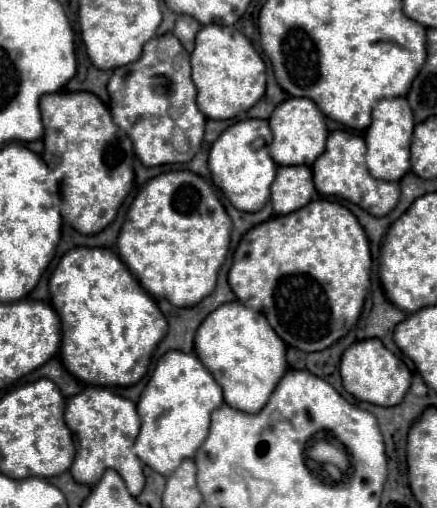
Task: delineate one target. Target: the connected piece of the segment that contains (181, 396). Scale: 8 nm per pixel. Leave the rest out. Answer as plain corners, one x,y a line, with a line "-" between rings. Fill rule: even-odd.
169,350
159,358
155,372
137,402
137,412
141,416
141,430
135,440
137,456
151,470
171,476
183,460
195,456
209,432
209,416
221,404
221,386
213,380
201,360
197,360
195,354

